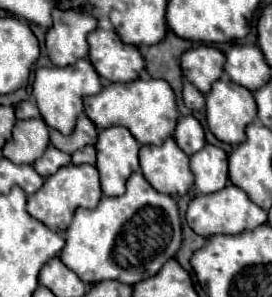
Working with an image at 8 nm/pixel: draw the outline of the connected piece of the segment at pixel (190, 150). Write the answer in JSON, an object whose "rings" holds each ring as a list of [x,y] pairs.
{"rings":[[[193,115],[179,119],[173,139],[177,141],[177,145],[179,145],[187,155],[197,153],[197,151],[203,149],[203,145],[205,145],[203,127],[201,127],[201,123],[199,123]]]}

